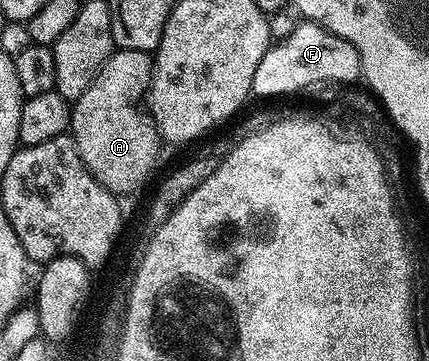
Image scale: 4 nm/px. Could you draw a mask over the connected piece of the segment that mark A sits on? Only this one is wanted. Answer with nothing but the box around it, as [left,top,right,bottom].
[69,49,161,193]

